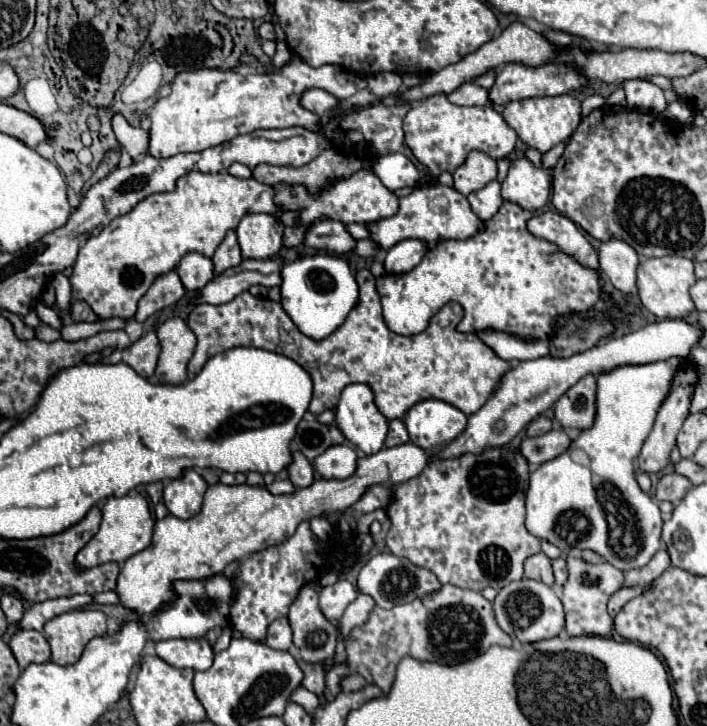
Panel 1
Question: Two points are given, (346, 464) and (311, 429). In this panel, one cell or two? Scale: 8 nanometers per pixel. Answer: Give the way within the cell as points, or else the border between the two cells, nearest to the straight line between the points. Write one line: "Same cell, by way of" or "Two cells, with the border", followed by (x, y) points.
Two cells, with the border (312, 463), (328, 447), (347, 442)

